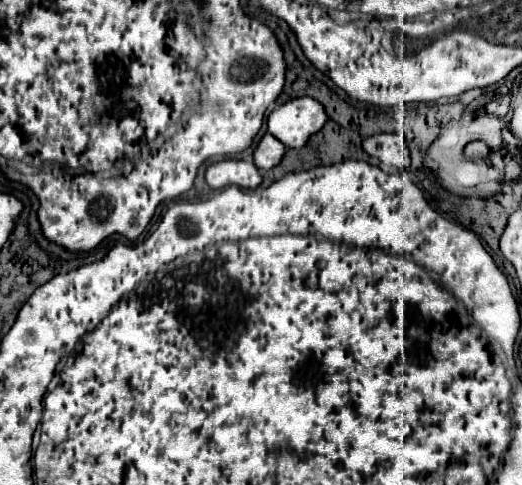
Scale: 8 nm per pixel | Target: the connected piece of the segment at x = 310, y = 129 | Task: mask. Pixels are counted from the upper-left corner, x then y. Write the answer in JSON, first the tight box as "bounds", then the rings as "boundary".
{"bounds":[267,97,327,149],"boundary":[[[299,97],[275,109],[267,119],[267,129],[289,149],[301,149],[325,123],[327,113],[323,105],[311,97]]]}

